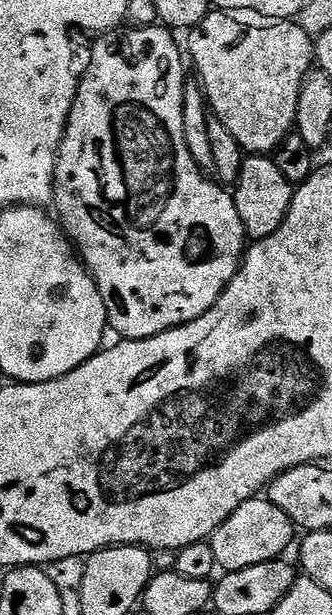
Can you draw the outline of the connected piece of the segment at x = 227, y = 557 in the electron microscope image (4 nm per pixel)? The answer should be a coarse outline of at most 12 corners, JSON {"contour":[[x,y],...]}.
{"contour":[[247,500],[209,537],[223,572],[280,559],[294,524]]}

